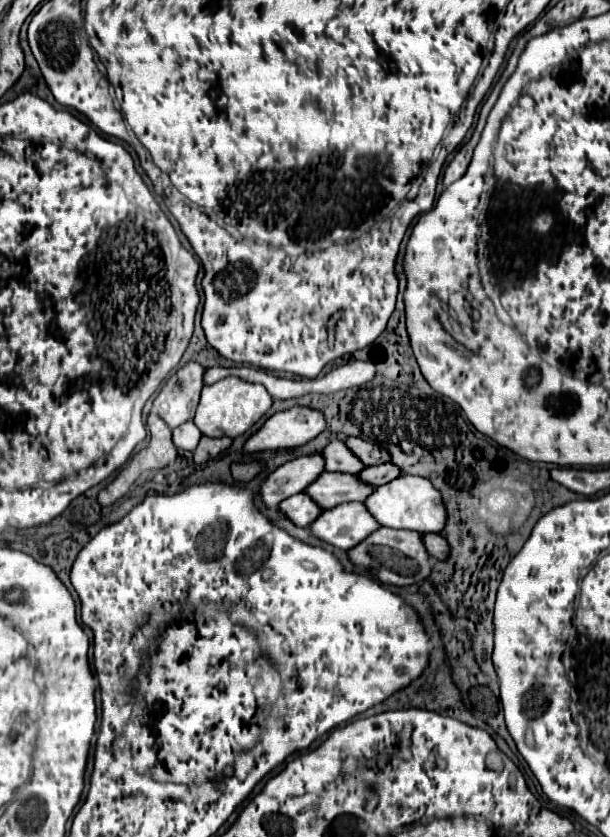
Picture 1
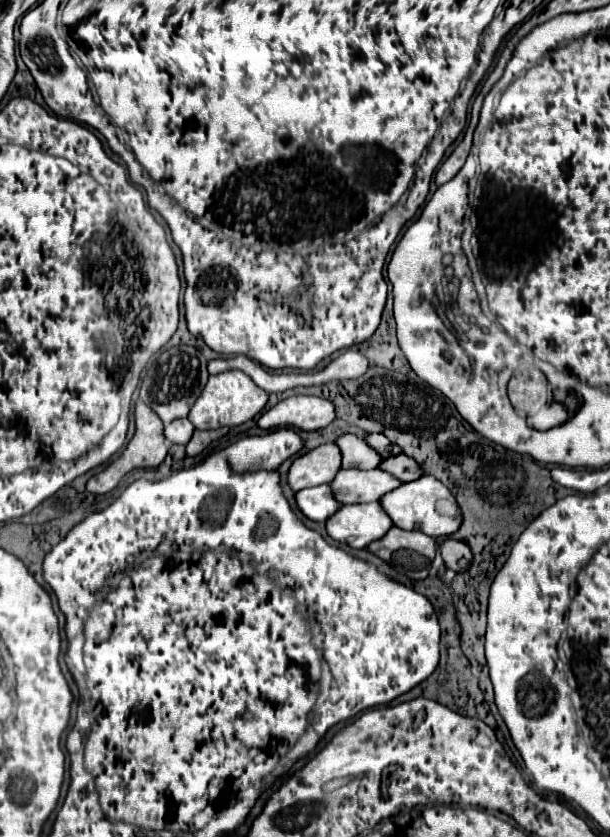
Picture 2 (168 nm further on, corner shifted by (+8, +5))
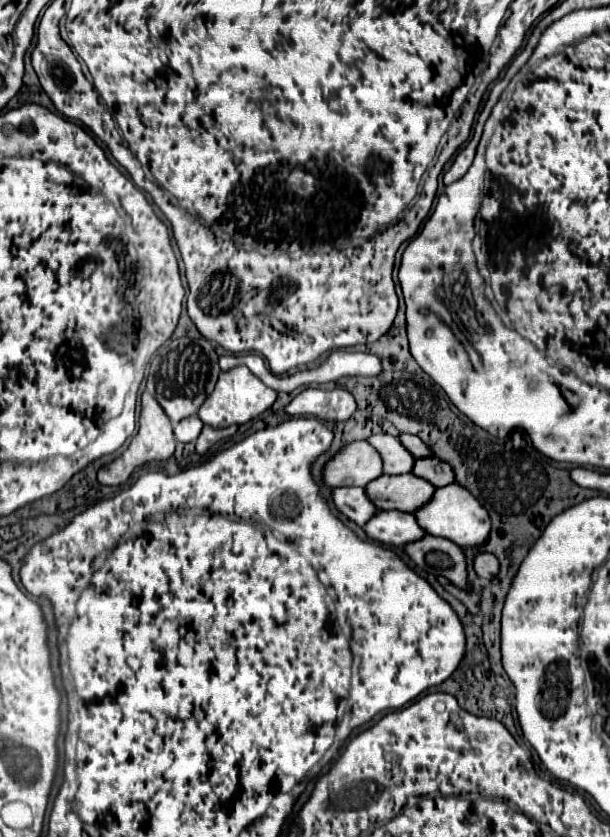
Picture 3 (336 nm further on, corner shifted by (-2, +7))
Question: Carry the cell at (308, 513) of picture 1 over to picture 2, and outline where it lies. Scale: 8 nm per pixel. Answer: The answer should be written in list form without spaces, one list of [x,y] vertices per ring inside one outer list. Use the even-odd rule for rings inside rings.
[[[327,484],[299,490],[295,494],[295,502],[297,502],[297,508],[309,520],[315,520],[315,522],[325,522],[339,508],[339,504],[333,498],[333,492],[331,492],[331,488]]]

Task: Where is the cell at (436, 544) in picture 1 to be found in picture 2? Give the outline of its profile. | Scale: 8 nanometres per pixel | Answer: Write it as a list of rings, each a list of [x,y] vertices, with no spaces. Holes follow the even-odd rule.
[[[451,538],[443,540],[439,544],[439,554],[441,554],[445,566],[455,572],[467,570],[467,566],[471,564],[471,550],[467,544],[463,544],[459,540],[451,540]]]

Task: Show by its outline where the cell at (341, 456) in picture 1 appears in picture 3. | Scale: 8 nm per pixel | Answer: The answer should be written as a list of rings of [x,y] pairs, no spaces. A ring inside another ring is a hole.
[[[375,434],[369,442],[377,448],[383,458],[385,474],[409,474],[415,464],[415,456],[391,434]]]

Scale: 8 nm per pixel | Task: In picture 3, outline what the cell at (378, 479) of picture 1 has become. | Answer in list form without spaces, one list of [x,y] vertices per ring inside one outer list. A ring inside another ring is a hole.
[[[421,458],[421,460],[417,460],[415,466],[413,466],[413,474],[429,480],[435,488],[449,486],[449,484],[455,482],[453,468],[447,462],[439,460],[439,458]]]

